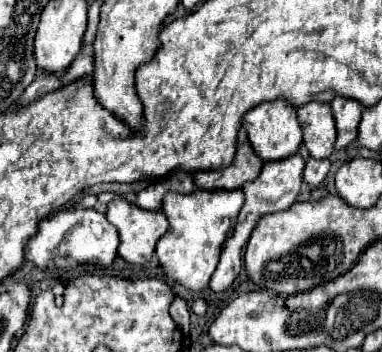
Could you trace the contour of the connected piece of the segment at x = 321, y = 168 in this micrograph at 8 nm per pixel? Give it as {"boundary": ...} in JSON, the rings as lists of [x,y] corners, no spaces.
{"boundary":[[[310,157],[306,161],[306,167],[304,167],[304,181],[314,185],[314,187],[318,187],[324,181],[328,169],[330,169],[330,161],[328,159],[312,159]]]}

